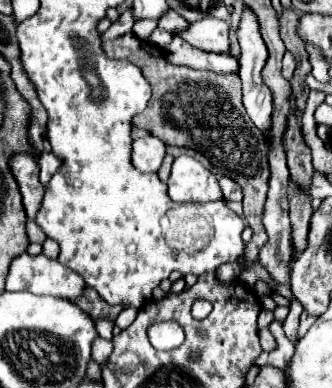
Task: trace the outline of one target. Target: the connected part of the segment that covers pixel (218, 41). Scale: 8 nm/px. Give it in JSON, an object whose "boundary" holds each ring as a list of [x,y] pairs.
{"boundary":[[[206,16],[198,22],[188,24],[188,28],[174,32],[174,36],[180,36],[194,48],[218,52],[218,54],[228,52],[228,44],[230,44],[228,42],[228,24],[222,20],[216,20],[212,16]]]}

